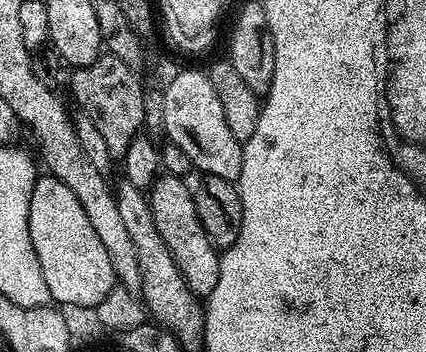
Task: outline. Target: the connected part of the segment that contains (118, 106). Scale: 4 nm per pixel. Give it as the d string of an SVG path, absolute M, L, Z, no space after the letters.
M104 53L93 65L76 67L71 74L71 95L75 98L78 110L97 125L109 153L121 157L129 149L129 141L144 130L145 103L143 101L144 84L139 84L136 72L116 55Z

